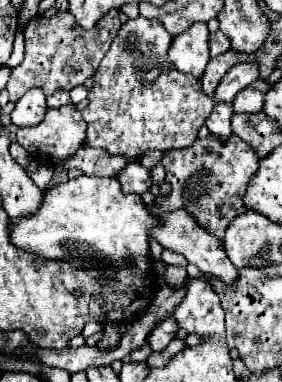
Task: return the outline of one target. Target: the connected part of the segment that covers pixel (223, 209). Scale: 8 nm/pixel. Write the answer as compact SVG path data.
M207 135L187 149L171 149L169 153L163 153L161 165L165 167L165 183L171 185L171 193L157 195L153 207L163 213L185 209L207 233L223 239L229 223L247 211L243 197L253 173L257 173L259 157L237 135L229 135L225 141Z

